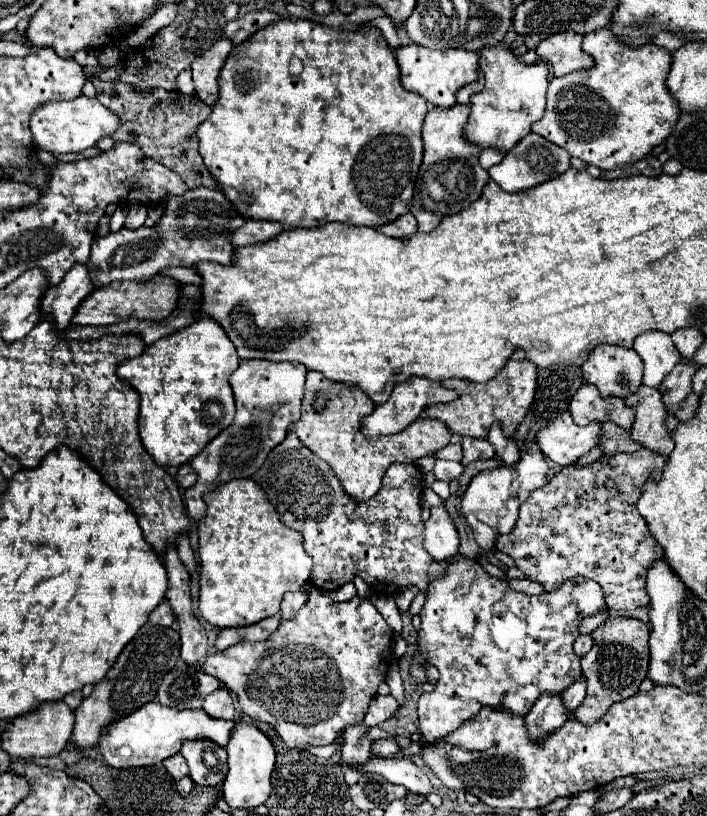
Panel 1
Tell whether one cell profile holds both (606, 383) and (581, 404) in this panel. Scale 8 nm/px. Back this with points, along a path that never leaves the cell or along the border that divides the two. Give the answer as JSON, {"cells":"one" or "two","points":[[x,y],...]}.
{"cells":"two","points":[[584,383],[592,384],[594,387],[597,387],[597,390],[601,393],[601,396],[619,397],[625,399]]}

